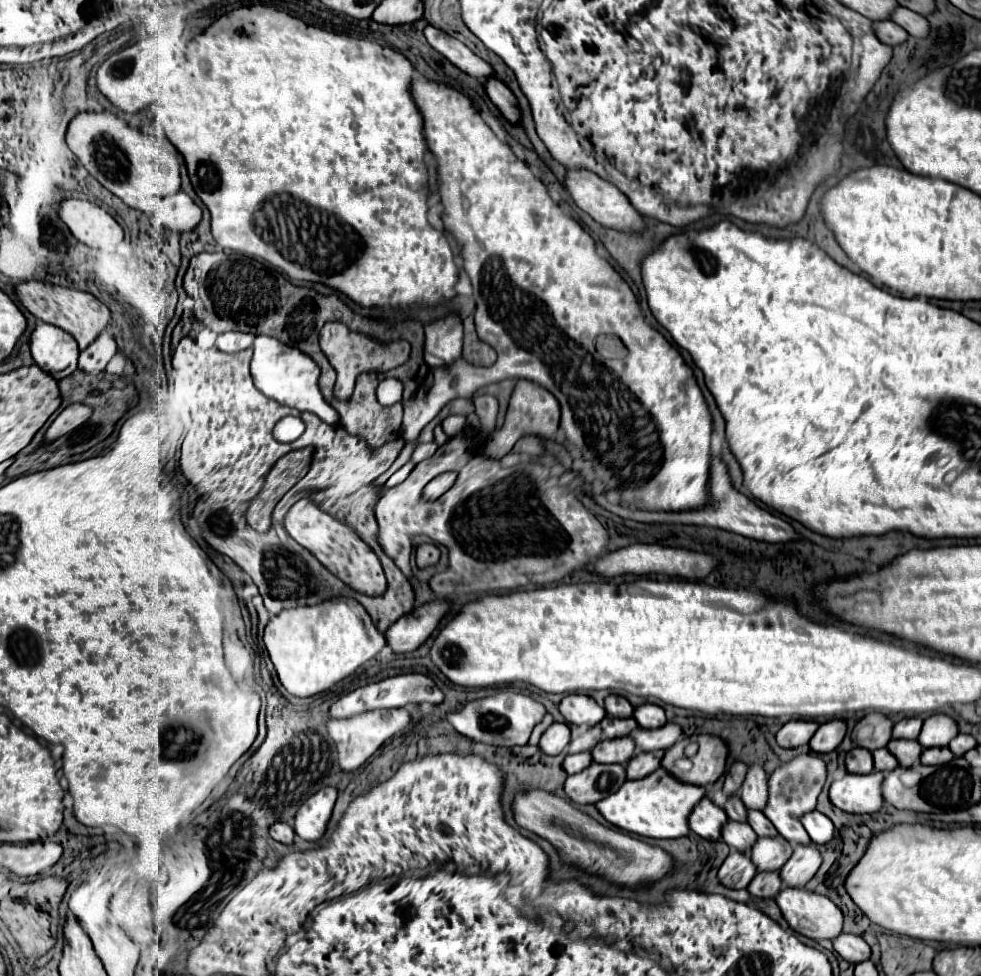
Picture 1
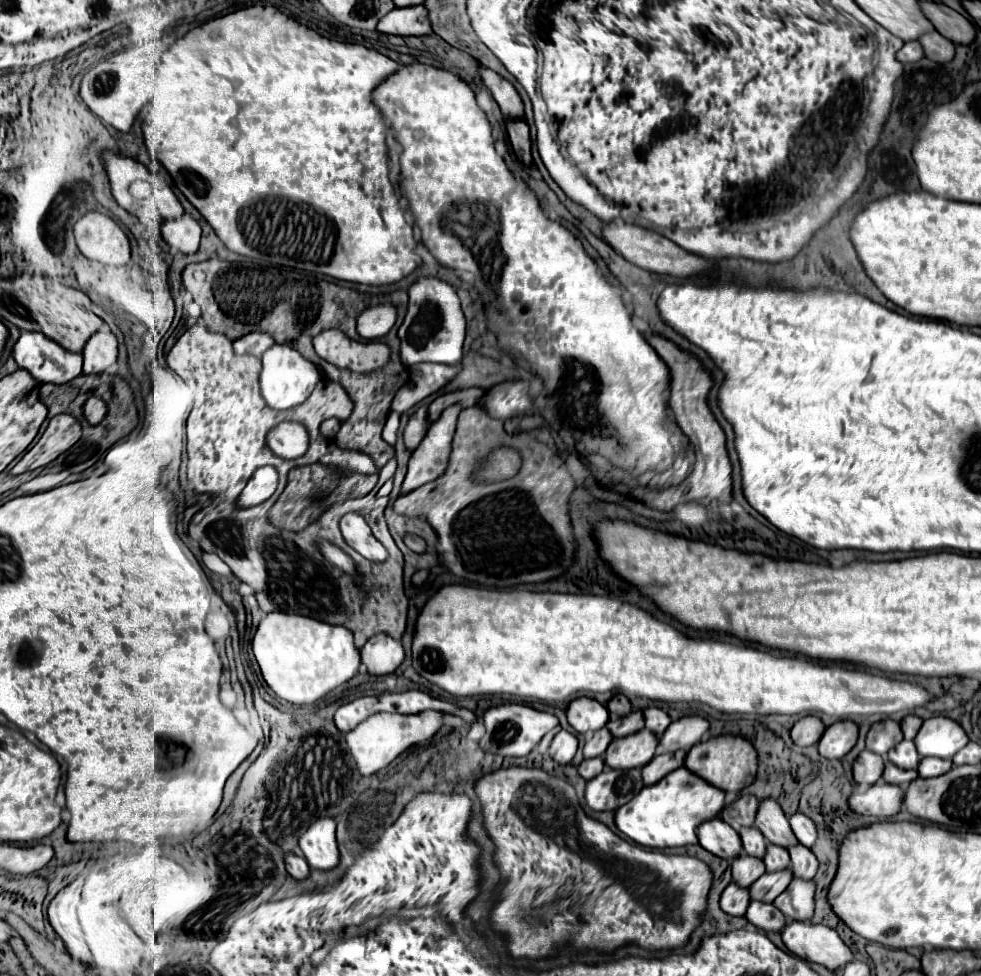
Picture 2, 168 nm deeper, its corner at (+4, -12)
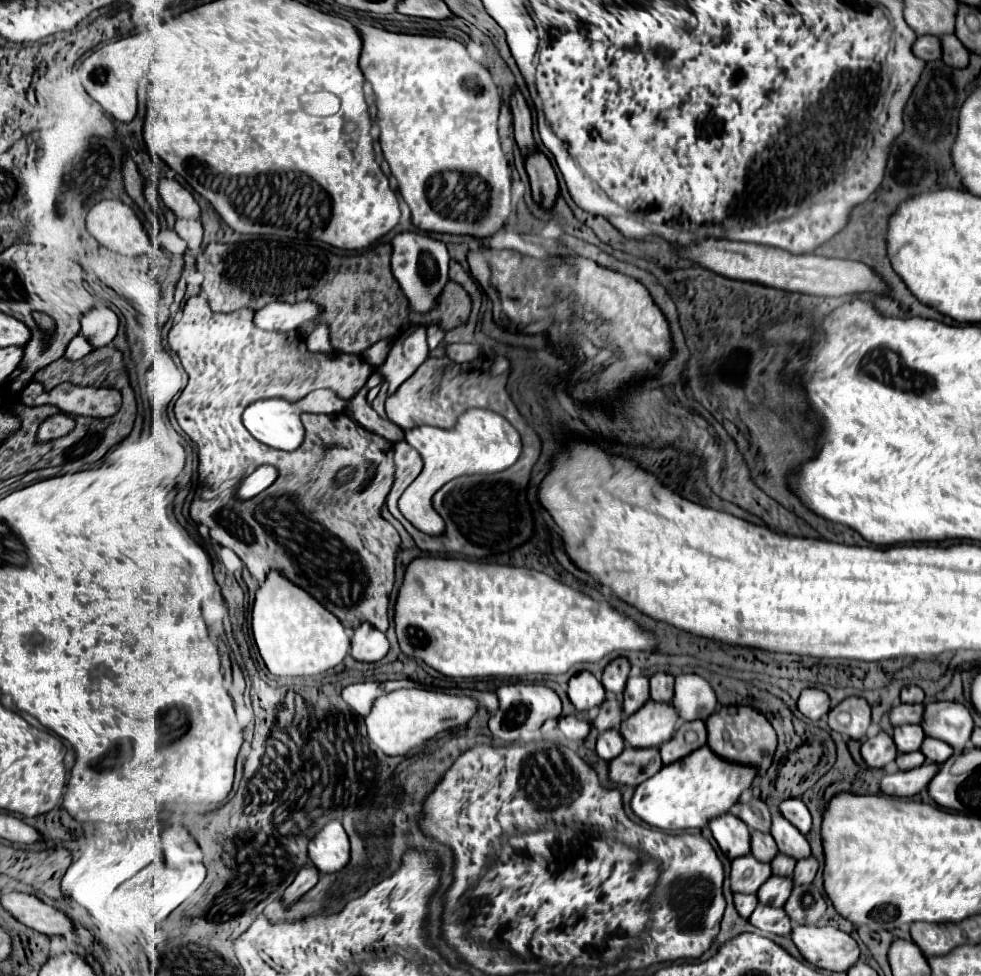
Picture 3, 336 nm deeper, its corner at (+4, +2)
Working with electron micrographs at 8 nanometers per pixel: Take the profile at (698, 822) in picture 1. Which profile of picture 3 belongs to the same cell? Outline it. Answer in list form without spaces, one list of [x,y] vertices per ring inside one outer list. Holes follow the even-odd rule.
[[[723,814],[715,820],[709,822],[709,828],[719,844],[719,848],[723,850],[723,854],[733,860],[741,854],[749,854],[751,852],[751,836],[749,836],[749,828],[747,824],[739,822],[737,816],[733,814]]]

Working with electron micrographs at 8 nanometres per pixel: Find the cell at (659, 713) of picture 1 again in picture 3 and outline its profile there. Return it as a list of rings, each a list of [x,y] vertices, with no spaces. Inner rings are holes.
[[[657,672],[651,676],[651,700],[657,702],[673,700],[673,674]]]

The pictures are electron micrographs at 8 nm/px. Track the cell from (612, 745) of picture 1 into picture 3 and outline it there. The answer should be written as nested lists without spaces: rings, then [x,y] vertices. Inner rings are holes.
[[[647,700],[645,706],[621,722],[619,730],[625,742],[633,748],[661,746],[673,738],[677,720],[679,714],[675,714],[675,708],[671,704]]]

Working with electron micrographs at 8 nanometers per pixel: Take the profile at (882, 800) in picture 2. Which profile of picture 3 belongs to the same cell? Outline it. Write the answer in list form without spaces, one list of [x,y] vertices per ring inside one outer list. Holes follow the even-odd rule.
[[[925,762],[919,768],[907,770],[907,772],[895,772],[895,774],[885,774],[881,778],[881,790],[889,796],[899,796],[899,798],[909,798],[927,788],[927,782],[939,772],[939,764],[929,764]]]

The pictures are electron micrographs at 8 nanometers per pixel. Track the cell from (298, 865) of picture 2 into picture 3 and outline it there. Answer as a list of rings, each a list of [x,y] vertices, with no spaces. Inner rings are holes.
[[[303,868],[299,874],[297,874],[297,878],[293,880],[293,884],[285,890],[285,894],[283,894],[283,904],[285,906],[293,906],[305,892],[309,892],[313,886],[315,886],[315,882],[319,880],[319,872],[317,872],[317,868]]]

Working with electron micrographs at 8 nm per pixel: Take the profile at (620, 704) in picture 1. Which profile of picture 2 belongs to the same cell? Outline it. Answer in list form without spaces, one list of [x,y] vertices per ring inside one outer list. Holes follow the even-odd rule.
[[[617,694],[617,696],[613,696],[613,698],[609,700],[609,704],[607,704],[607,710],[609,710],[611,718],[627,716],[627,714],[631,714],[631,712],[633,712],[633,708],[631,708],[631,702],[629,702],[629,700],[627,700],[623,694]]]

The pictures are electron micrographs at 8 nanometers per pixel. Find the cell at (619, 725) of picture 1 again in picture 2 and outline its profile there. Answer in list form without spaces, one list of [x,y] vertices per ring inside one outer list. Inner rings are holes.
[[[633,710],[629,716],[623,716],[623,718],[615,718],[607,724],[609,732],[613,738],[621,738],[621,736],[629,736],[629,734],[635,734],[639,732],[641,728],[645,726],[645,720],[643,720],[643,712],[641,710]]]

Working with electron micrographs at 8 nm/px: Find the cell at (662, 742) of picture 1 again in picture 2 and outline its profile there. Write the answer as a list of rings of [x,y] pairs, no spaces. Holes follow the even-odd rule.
[[[685,716],[677,722],[671,722],[669,728],[663,732],[663,736],[659,736],[657,754],[677,752],[679,748],[689,750],[701,738],[705,738],[707,728],[709,728],[709,722],[701,716]]]

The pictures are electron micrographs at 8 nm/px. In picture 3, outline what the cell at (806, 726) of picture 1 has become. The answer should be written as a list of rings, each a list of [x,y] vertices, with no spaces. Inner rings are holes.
[[[805,688],[799,696],[797,708],[809,720],[819,720],[831,710],[831,700],[829,700],[829,694],[819,688]]]

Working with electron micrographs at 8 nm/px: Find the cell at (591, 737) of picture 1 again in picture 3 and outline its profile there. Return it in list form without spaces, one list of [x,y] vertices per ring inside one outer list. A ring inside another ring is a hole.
[[[607,696],[605,702],[599,706],[599,716],[593,722],[593,726],[599,732],[605,732],[609,728],[619,728],[621,720],[623,720],[623,708],[621,708],[619,698],[617,696]]]

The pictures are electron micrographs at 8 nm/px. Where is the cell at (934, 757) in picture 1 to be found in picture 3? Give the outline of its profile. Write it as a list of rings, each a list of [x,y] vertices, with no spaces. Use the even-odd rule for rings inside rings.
[[[927,736],[927,738],[923,740],[921,752],[925,754],[927,762],[937,762],[937,764],[943,764],[947,758],[951,758],[953,748],[951,748],[947,742],[943,742],[943,740],[937,740],[937,738]]]

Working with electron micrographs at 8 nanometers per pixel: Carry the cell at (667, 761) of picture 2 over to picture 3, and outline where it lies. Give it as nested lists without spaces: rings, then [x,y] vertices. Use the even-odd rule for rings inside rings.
[[[695,720],[695,722],[681,722],[675,736],[661,746],[661,758],[663,764],[671,764],[679,758],[685,758],[687,754],[691,754],[693,750],[701,748],[707,742],[707,730],[705,730],[705,722],[703,720]],[[697,730],[697,738],[693,738],[693,742],[687,742],[687,734]]]

